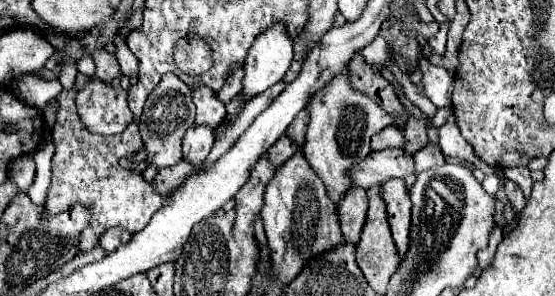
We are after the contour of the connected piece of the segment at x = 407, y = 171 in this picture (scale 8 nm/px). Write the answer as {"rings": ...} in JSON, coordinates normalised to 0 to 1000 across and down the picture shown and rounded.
{"rings":[[[690,503],[668,517],[654,551],[632,571],[632,605],[643,632],[665,639],[668,625],[686,625],[697,605],[726,605],[748,584],[744,524],[726,503]]]}

